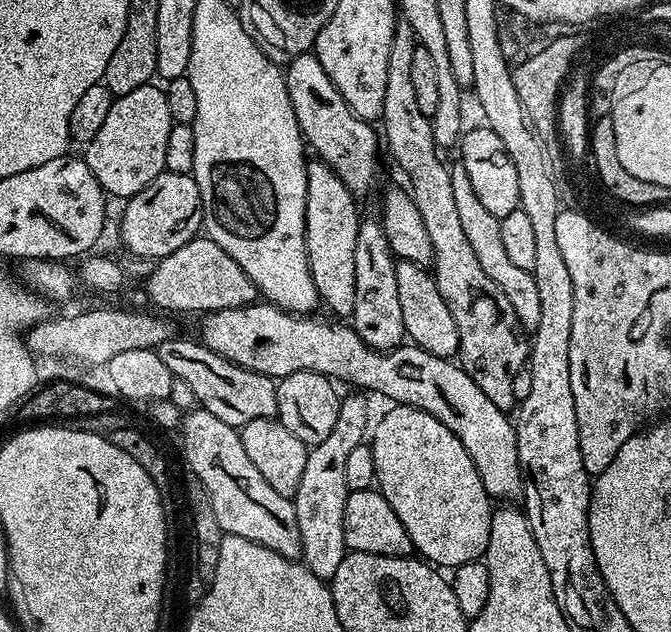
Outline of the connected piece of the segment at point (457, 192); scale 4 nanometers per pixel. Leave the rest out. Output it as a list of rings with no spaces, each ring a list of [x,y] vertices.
[[[459,162],[451,165],[452,185],[454,186],[454,203],[458,209],[458,215],[462,222],[462,231],[466,233],[466,239],[470,242],[470,247],[474,250],[475,257],[478,258],[478,266],[490,274],[491,280],[510,298],[510,306],[514,306],[514,314],[518,314],[520,327],[525,330],[535,330],[538,326],[539,299],[538,286],[534,286],[534,278],[531,272],[521,270],[506,254],[506,249],[502,243],[502,230],[500,229],[500,217],[490,214],[486,206],[482,206],[482,201],[478,199],[478,194],[474,194],[474,185],[470,183],[470,177]]]

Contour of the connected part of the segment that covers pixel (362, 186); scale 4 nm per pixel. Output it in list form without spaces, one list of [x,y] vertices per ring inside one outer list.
[[[315,54],[295,56],[287,61],[284,81],[305,145],[316,151],[320,161],[330,166],[330,170],[334,170],[334,174],[353,194],[370,191],[380,172],[380,160],[376,157],[377,129],[375,132],[369,121],[358,118],[358,114],[346,106],[342,94],[338,94],[334,82],[330,82]]]

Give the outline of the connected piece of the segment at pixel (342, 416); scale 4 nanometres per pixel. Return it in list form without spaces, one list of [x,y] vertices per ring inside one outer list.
[[[364,394],[356,395],[360,396],[345,395],[341,399],[338,406],[338,419],[334,421],[334,430],[330,430],[330,435],[323,442],[318,442],[309,447],[306,466],[302,469],[302,479],[298,482],[298,490],[292,500],[292,505],[298,518],[298,534],[302,538],[299,559],[304,567],[310,570],[310,574],[314,574],[318,579],[325,582],[330,582],[334,578],[334,574],[338,570],[338,566],[342,566],[342,558],[346,554],[344,519],[346,518],[346,498],[349,494],[346,484],[346,462],[349,461],[349,455],[353,453],[354,448],[365,443],[366,433],[370,428],[367,400],[369,397]]]

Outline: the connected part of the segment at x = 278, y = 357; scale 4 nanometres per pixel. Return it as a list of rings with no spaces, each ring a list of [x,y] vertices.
[[[257,302],[244,308],[207,313],[201,319],[204,321],[200,324],[198,339],[214,354],[258,374],[279,378],[295,372],[317,372],[333,381],[345,380],[348,384],[357,384],[360,387],[357,389],[367,390],[369,393],[377,392],[378,395],[392,400],[388,402],[393,405],[405,404],[422,410],[438,418],[438,422],[442,422],[442,426],[446,426],[446,430],[450,430],[450,434],[454,434],[454,438],[458,438],[458,442],[466,446],[466,454],[470,454],[470,462],[474,462],[474,470],[478,470],[478,478],[482,478],[482,486],[493,501],[512,502],[515,501],[512,500],[515,496],[517,499],[523,493],[524,475],[520,472],[518,462],[515,423],[510,419],[509,413],[494,406],[494,402],[486,398],[485,392],[474,383],[474,378],[470,378],[470,374],[466,374],[466,370],[462,370],[455,359],[435,356],[411,342],[401,343],[400,347],[392,348],[389,352],[376,352],[366,346],[347,323],[337,322],[332,318],[319,320],[318,317],[316,314],[283,312],[275,304]]]

